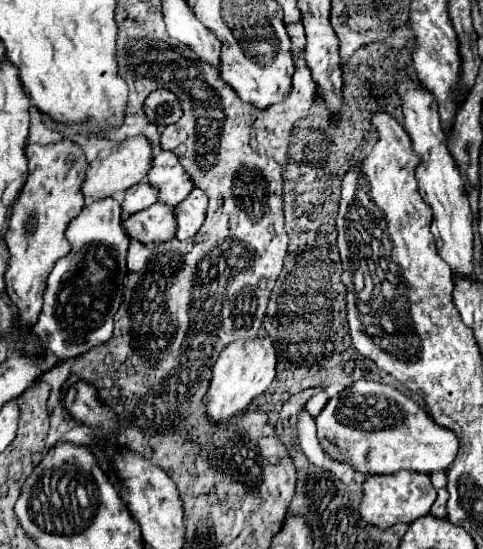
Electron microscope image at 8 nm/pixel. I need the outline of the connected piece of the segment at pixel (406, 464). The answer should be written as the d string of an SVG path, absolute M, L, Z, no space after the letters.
M356 381L342 393L328 399L320 415L316 417L318 427L318 439L322 449L330 455L330 459L338 463L348 463L354 471L364 475L384 475L384 473L398 473L402 469L408 471L444 471L456 457L458 441L456 435L452 435L448 429L436 425L432 417L410 397L404 397L398 389L392 385L384 385L378 381Z

